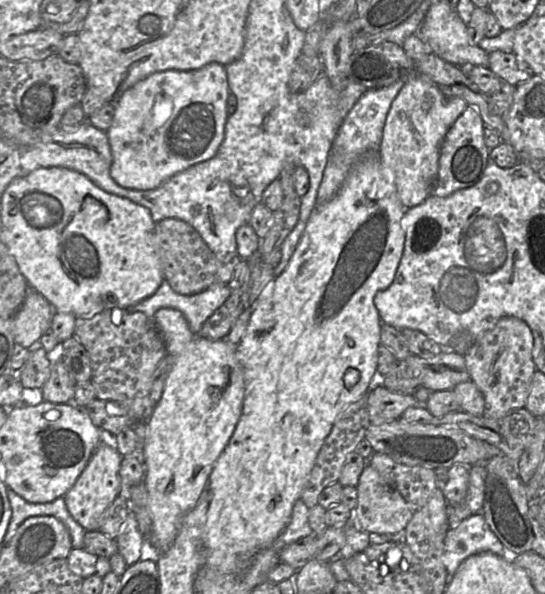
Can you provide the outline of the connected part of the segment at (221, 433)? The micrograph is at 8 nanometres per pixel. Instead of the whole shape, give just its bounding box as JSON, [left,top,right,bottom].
[142,308,245,555]

